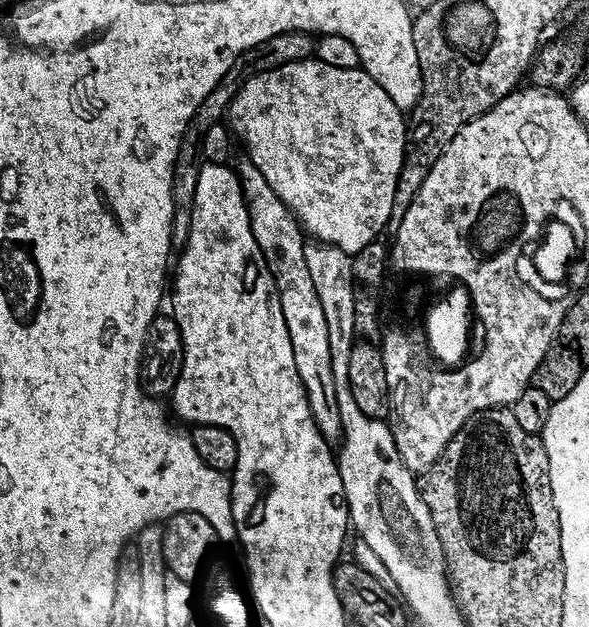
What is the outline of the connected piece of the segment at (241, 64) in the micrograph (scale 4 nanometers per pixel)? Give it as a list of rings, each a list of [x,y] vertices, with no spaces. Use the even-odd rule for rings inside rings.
[[[299,30],[284,32],[280,36],[272,36],[268,40],[263,40],[260,44],[256,44],[256,48],[248,48],[244,51],[220,80],[220,84],[216,84],[216,88],[212,88],[212,92],[208,92],[208,96],[204,96],[204,104],[200,104],[200,108],[196,108],[196,116],[192,116],[192,120],[184,132],[182,143],[176,152],[176,164],[172,172],[174,215],[172,216],[170,245],[175,251],[181,252],[185,248],[188,232],[192,228],[192,208],[196,200],[196,183],[200,181],[200,168],[204,164],[204,132],[208,132],[208,128],[219,125],[227,117],[230,102],[242,86],[244,76],[268,72],[272,68],[280,68],[284,64],[299,62],[311,57],[315,50],[315,39]]]

